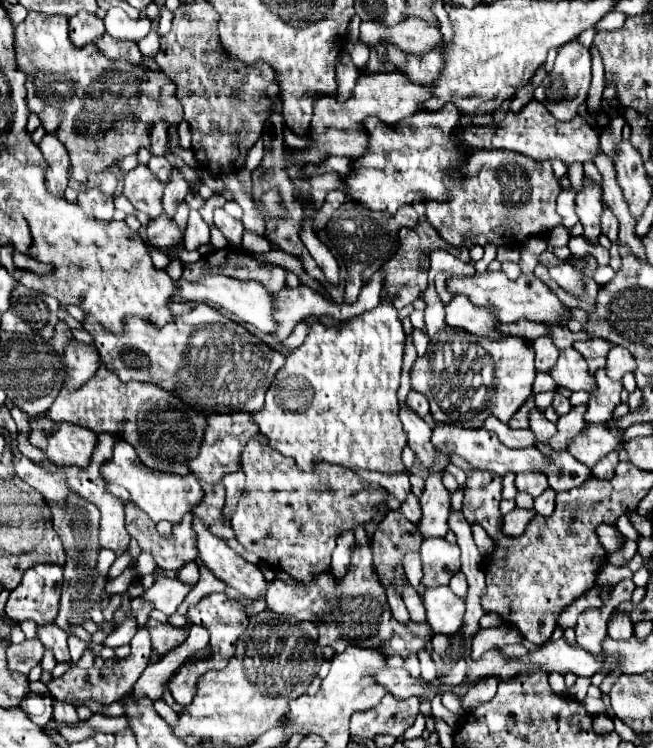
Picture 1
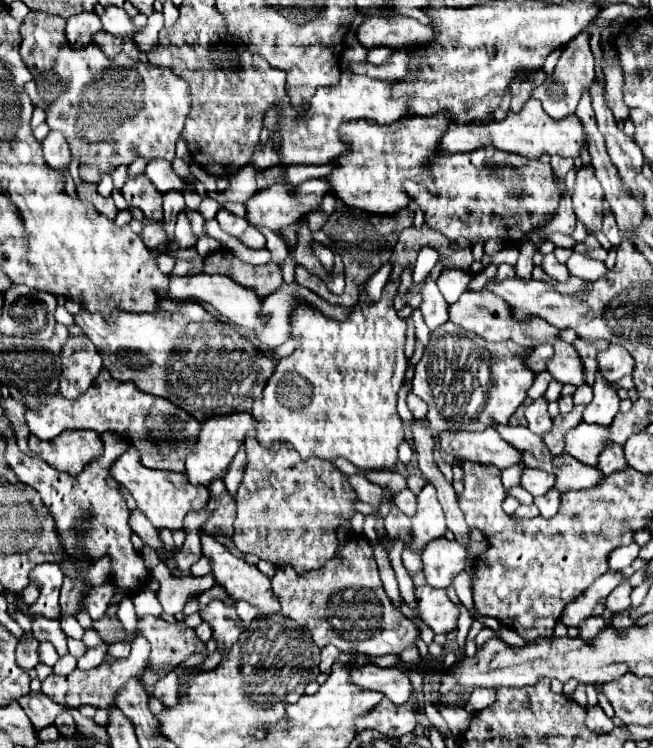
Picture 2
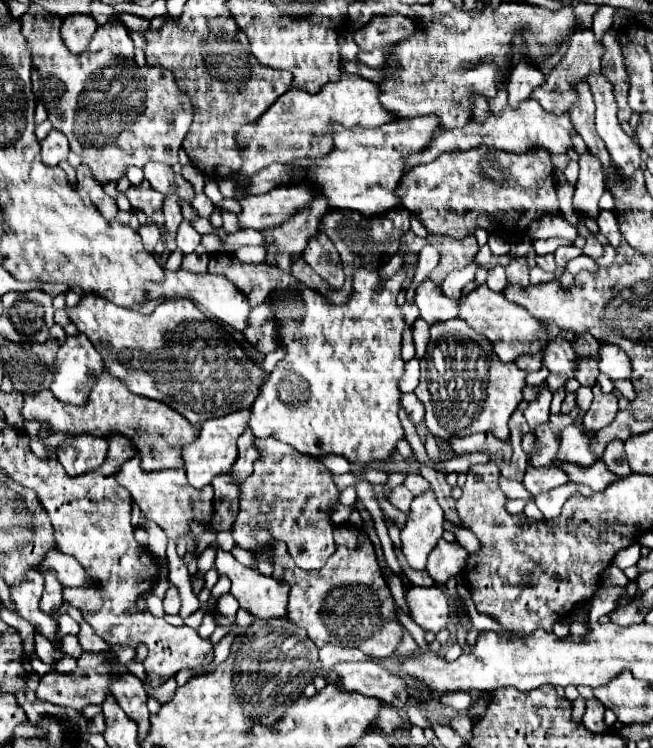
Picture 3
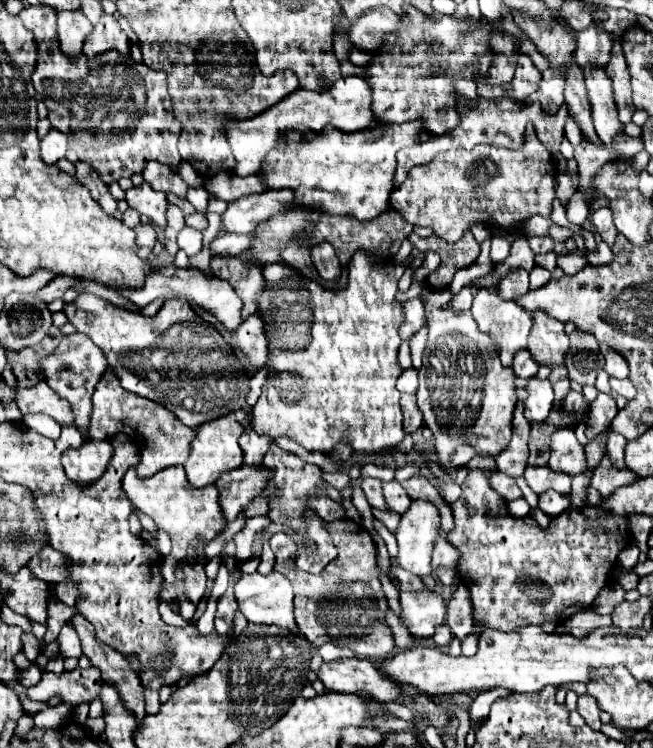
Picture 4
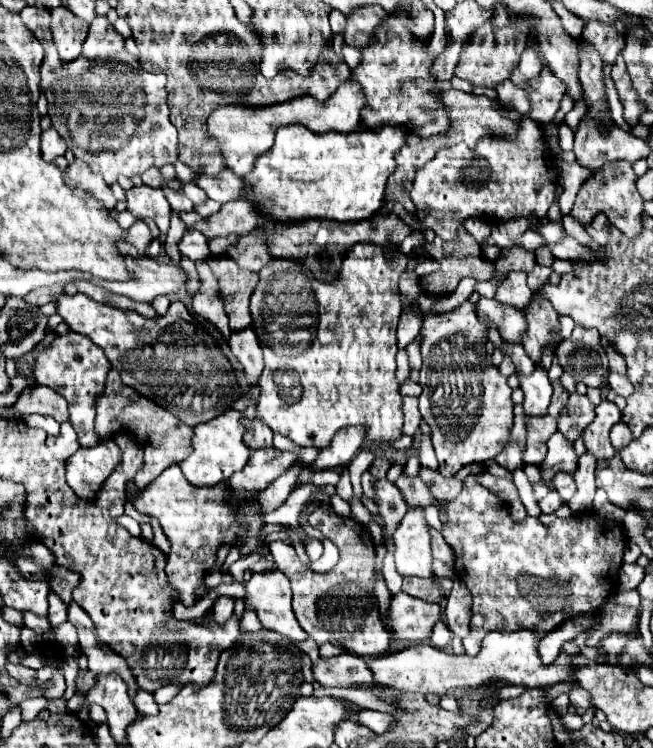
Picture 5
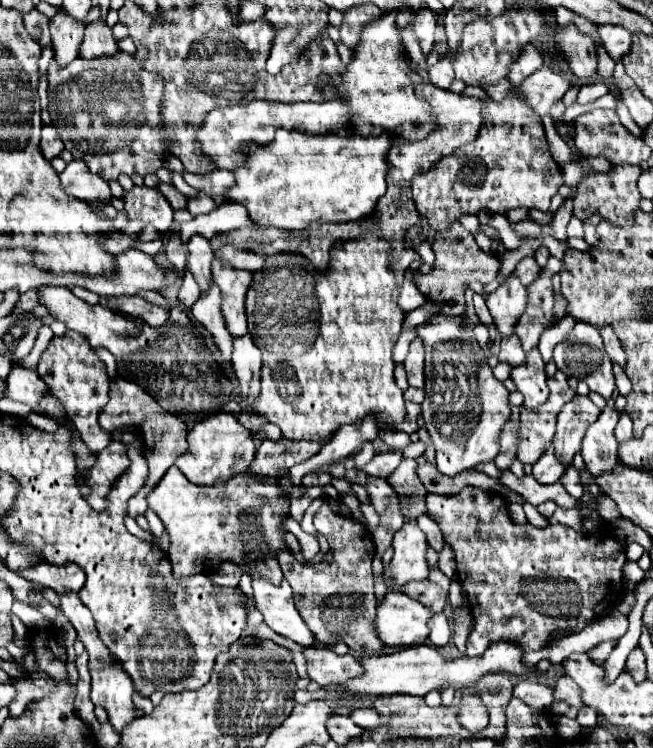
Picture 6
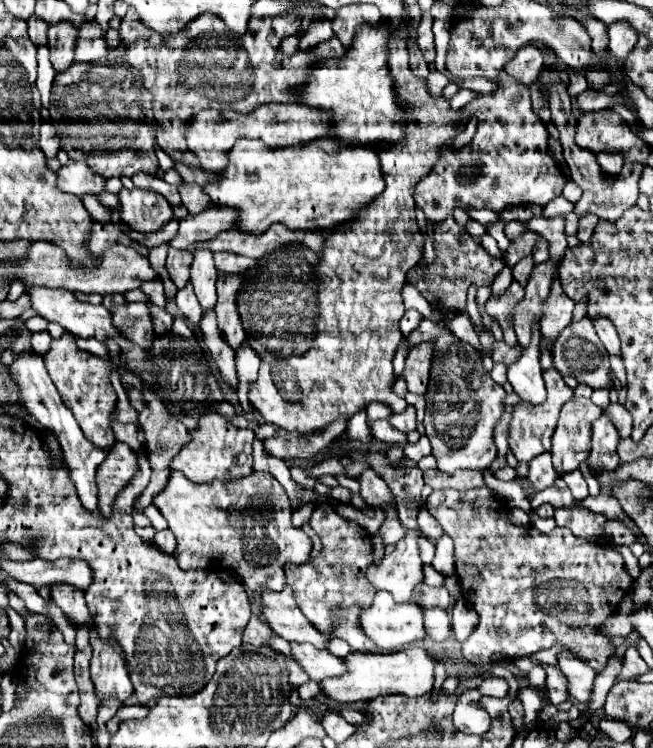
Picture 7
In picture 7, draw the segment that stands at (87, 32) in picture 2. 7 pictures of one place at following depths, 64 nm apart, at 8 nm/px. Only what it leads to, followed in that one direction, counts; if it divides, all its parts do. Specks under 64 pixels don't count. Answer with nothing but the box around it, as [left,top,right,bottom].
[48,22,78,70]

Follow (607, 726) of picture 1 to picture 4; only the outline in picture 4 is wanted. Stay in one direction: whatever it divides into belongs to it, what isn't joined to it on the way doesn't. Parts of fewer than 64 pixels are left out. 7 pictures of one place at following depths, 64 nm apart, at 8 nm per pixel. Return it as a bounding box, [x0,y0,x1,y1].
[578,694,600,730]

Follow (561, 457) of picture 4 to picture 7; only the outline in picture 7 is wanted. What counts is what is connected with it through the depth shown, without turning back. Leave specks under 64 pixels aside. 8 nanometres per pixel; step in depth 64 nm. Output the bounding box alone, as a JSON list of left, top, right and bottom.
[528,452,558,490]

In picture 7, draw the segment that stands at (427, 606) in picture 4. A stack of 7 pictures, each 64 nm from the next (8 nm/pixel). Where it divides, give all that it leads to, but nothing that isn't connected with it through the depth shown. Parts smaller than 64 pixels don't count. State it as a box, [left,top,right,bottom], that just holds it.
[360,592,426,652]

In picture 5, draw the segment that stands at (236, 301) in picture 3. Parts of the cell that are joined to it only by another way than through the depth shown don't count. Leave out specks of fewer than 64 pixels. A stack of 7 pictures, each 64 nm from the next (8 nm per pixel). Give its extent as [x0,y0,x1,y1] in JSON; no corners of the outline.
[92,258,188,304]

